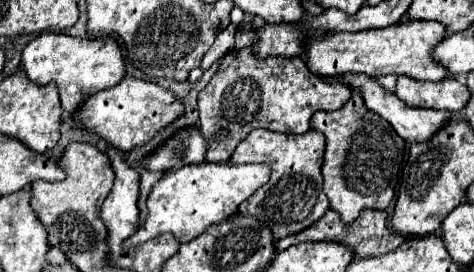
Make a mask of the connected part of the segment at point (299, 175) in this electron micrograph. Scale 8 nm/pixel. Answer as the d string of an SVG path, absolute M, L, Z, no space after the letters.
M252 130L248 134L248 138L244 142L238 144L238 148L234 150L230 164L248 164L248 162L266 162L272 168L270 180L268 184L264 184L262 188L258 188L246 202L240 204L238 212L240 214L250 214L256 216L262 224L266 224L272 232L274 238L286 238L292 234L298 234L300 230L312 226L318 218L324 216L324 212L328 210L328 198L322 190L322 162L324 162L324 148L326 148L326 138L316 132L316 130L308 130L304 134L282 134L282 132L272 132L272 130Z

